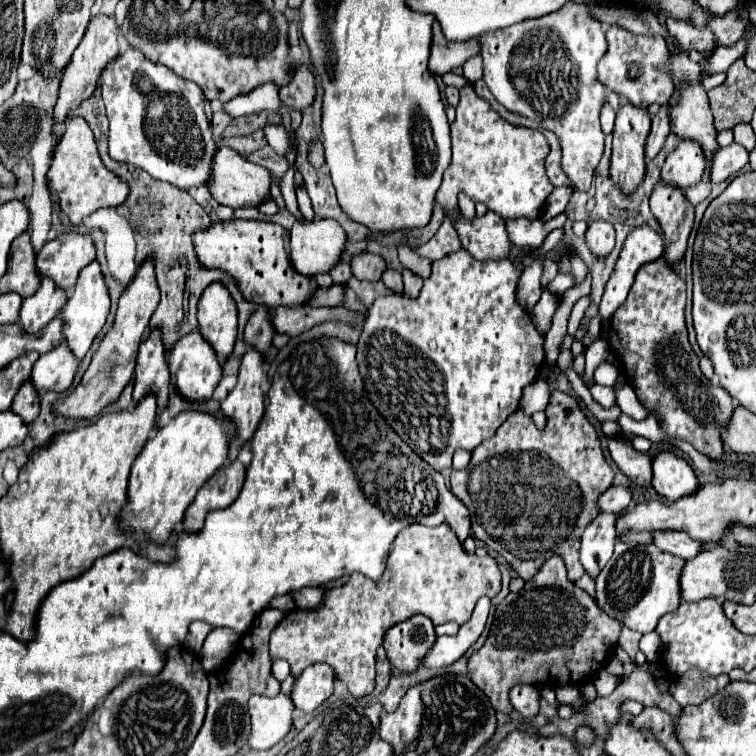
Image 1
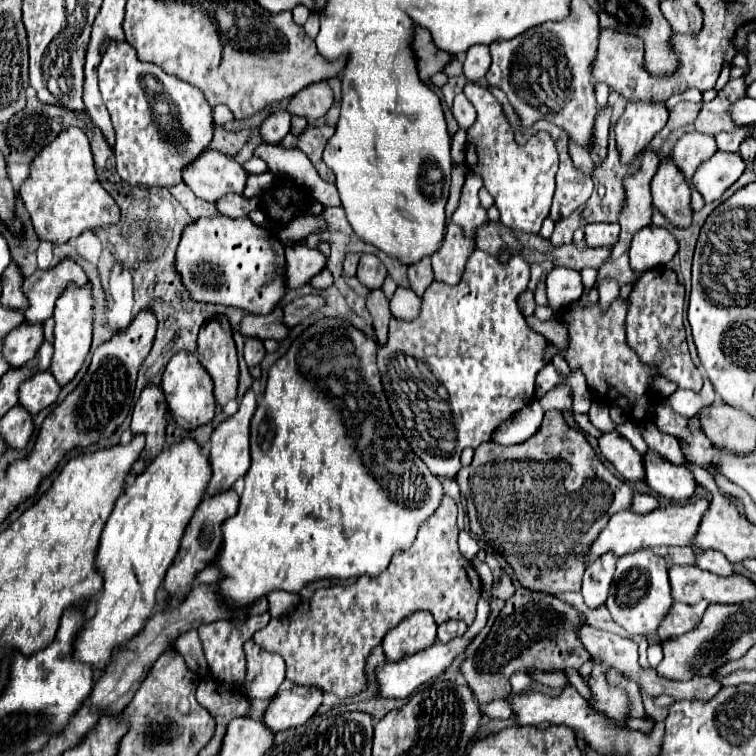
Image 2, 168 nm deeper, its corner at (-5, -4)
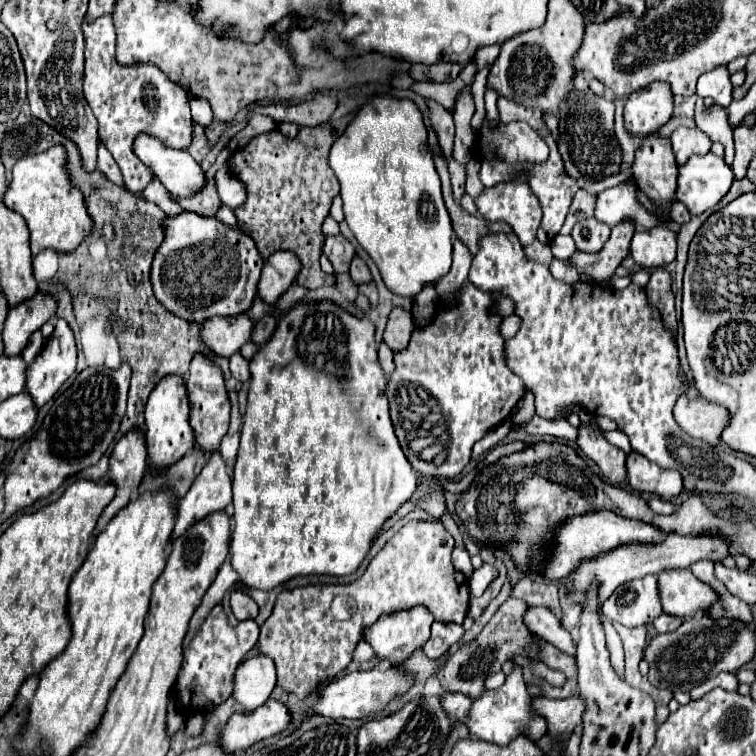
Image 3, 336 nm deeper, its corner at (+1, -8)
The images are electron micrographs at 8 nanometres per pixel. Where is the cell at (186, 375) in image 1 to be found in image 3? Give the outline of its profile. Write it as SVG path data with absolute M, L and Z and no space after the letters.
M164 376L146 404L146 442L150 466L162 470L180 460L194 446L194 430L190 426L190 398L182 376Z

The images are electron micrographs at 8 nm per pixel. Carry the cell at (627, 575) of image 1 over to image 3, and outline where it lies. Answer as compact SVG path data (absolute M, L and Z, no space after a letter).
M644 576L620 584L610 598L602 602L602 614L626 628L650 624L662 614L656 576Z

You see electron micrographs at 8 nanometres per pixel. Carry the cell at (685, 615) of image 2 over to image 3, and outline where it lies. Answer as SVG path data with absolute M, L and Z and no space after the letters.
M662 614L662 616L658 616L658 620L654 620L654 628L658 634L666 634L666 632L676 630L676 624L682 624L682 618L672 616L672 614Z

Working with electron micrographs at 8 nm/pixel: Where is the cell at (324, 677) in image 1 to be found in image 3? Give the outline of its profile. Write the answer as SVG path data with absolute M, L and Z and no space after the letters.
M266 700L254 712L232 714L222 732L222 746L232 752L246 750L248 746L282 732L290 724L292 716L286 704L278 700Z

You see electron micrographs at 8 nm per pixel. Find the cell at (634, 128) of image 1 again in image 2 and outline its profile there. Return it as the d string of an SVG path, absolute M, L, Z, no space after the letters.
M628 102L624 114L616 122L616 142L622 162L632 162L634 156L666 126L666 104L636 104Z

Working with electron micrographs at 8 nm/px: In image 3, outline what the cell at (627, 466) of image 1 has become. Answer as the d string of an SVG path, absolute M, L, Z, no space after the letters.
M588 424L580 426L578 432L578 448L594 460L602 474L612 482L612 484L622 484L626 482L626 454L618 446L612 446L600 432L592 430Z

